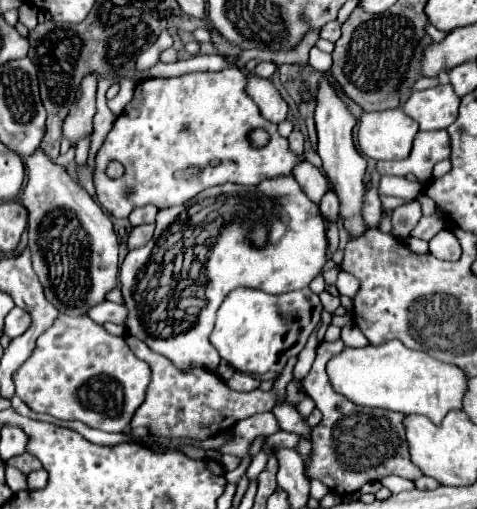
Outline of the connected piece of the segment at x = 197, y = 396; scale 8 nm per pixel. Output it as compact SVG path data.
M126 336L126 344L130 350L144 362L150 364L152 378L146 388L146 398L140 404L140 408L134 412L130 426L146 426L150 428L150 434L156 436L188 436L196 440L204 440L216 434L222 434L230 430L238 420L244 420L258 412L270 412L280 396L286 394L286 384L292 380L292 370L296 364L296 356L292 356L286 364L288 378L280 376L274 382L274 388L270 392L252 390L252 392L234 392L222 382L214 372L194 368L190 372L180 372L166 356L152 352L142 340L134 336Z

